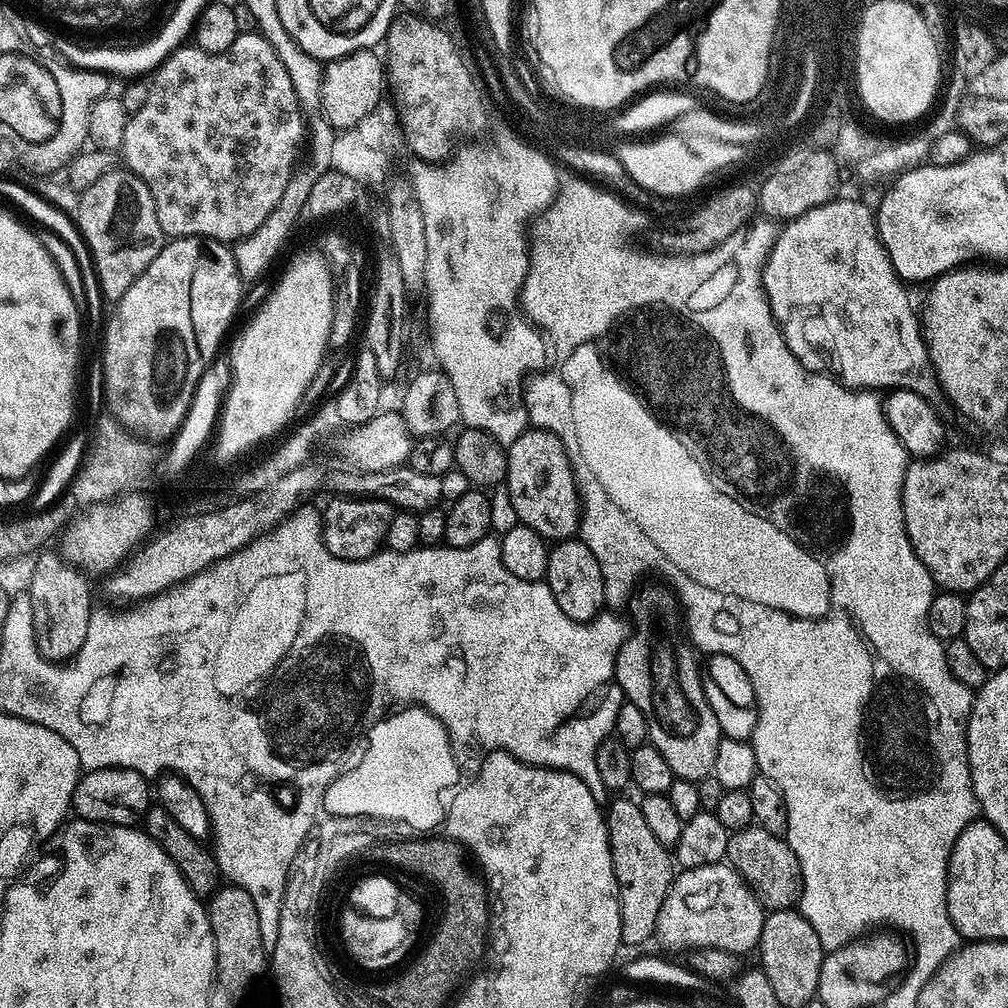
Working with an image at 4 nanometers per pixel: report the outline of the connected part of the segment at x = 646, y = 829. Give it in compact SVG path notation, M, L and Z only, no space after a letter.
M624 798L613 799L606 808L608 845L620 895L620 939L625 945L644 944L656 935L662 902L672 889L674 860L669 849L654 838L646 818L642 818L639 803L620 799Z

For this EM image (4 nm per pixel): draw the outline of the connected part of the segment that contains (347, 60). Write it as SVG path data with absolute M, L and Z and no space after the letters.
M359 48L337 60L324 64L322 78L322 106L324 119L329 120L337 130L350 128L363 119L369 119L371 112L386 96L386 65L379 51Z

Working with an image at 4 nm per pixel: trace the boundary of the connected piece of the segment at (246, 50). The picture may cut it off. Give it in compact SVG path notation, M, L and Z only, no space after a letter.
M254 31L240 33L234 46L230 46L230 50L222 54L210 54L195 46L181 46L174 49L160 63L160 67L151 73L146 103L143 104L142 110L129 115L126 122L126 134L122 134L122 146L119 151L122 153L123 163L128 171L142 178L142 182L146 182L150 190L150 198L154 198L158 226L162 226L165 237L205 236L231 245L237 240L245 240L250 234L254 234L254 230L258 230L258 226L266 222L266 214L270 214L270 210L278 206L278 198L282 198L282 190L286 190L286 182L290 182L292 173L297 167L298 157L301 155L305 140L306 121L298 106L294 86L290 83L290 77L286 75L286 66L282 66L278 54L274 54L274 46L270 46L270 42L266 42L266 38L260 35L259 31Z

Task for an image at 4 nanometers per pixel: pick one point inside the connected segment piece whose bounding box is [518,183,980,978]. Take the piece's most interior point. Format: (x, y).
(778, 492)

